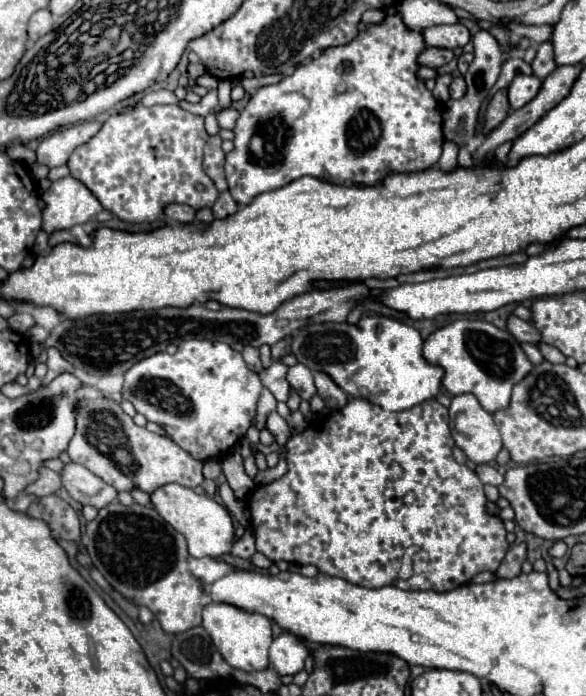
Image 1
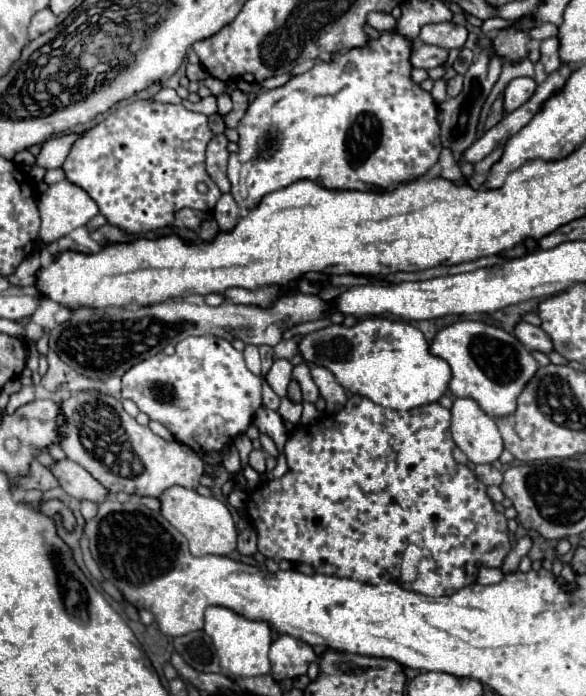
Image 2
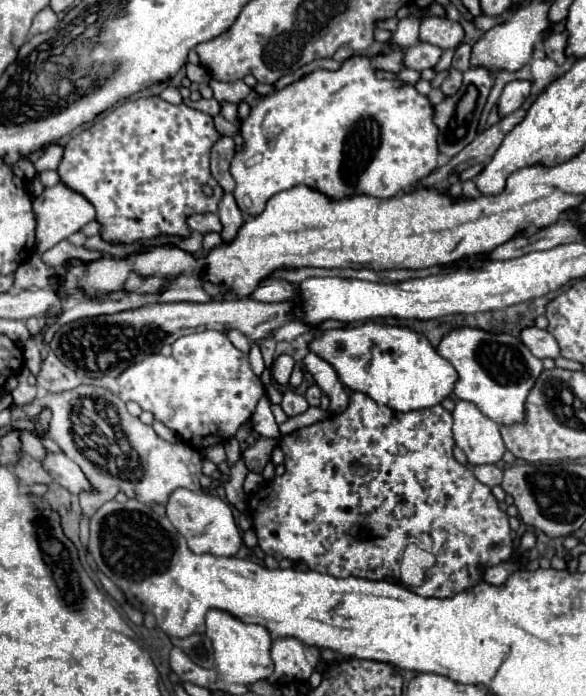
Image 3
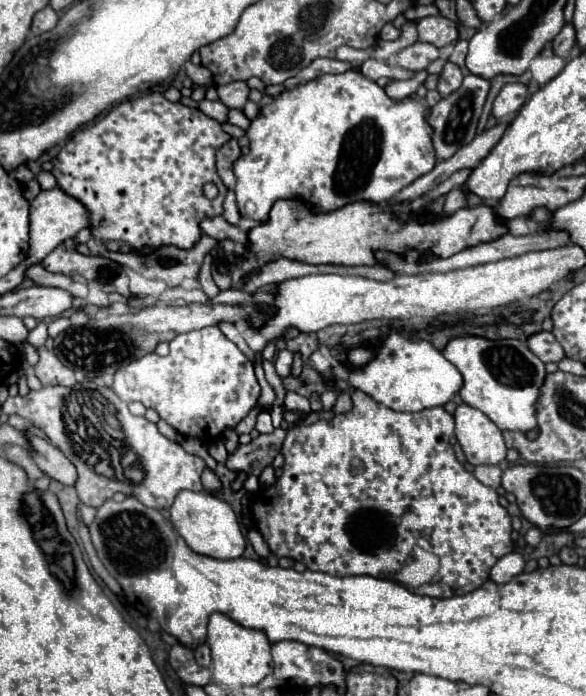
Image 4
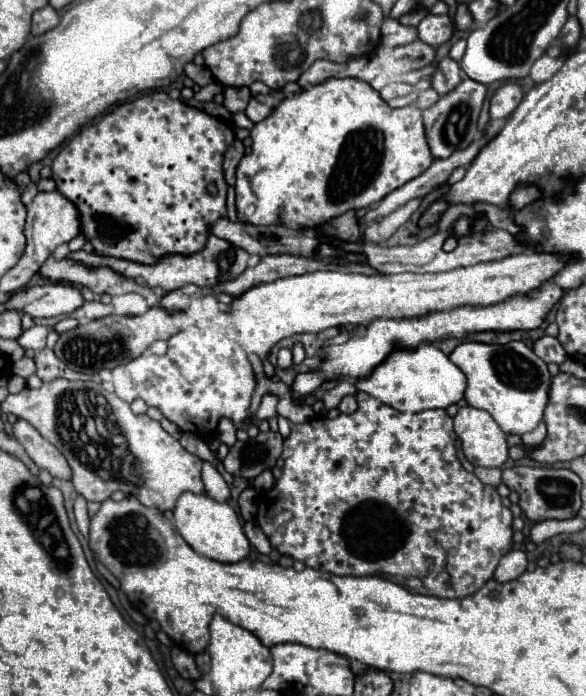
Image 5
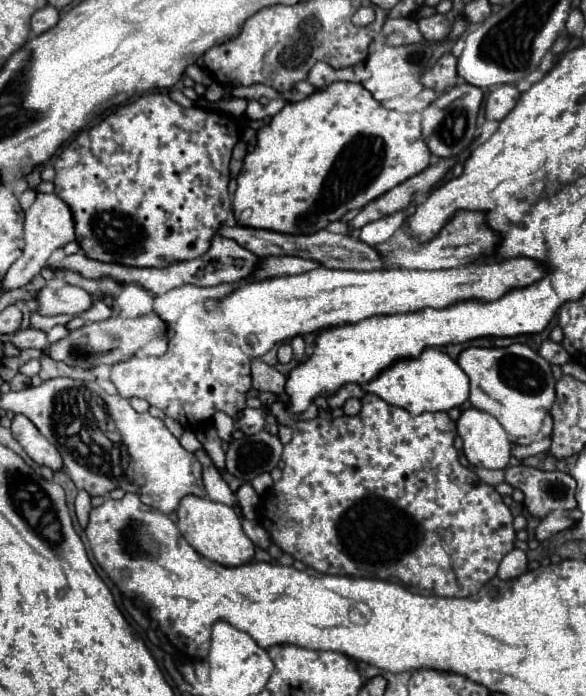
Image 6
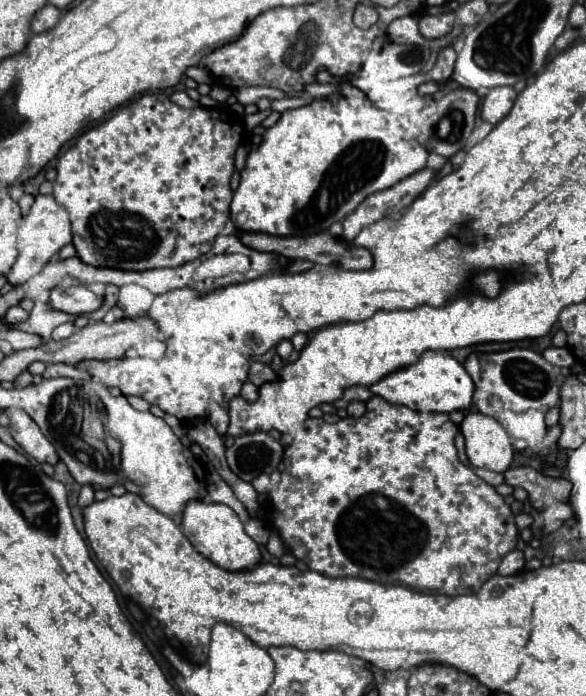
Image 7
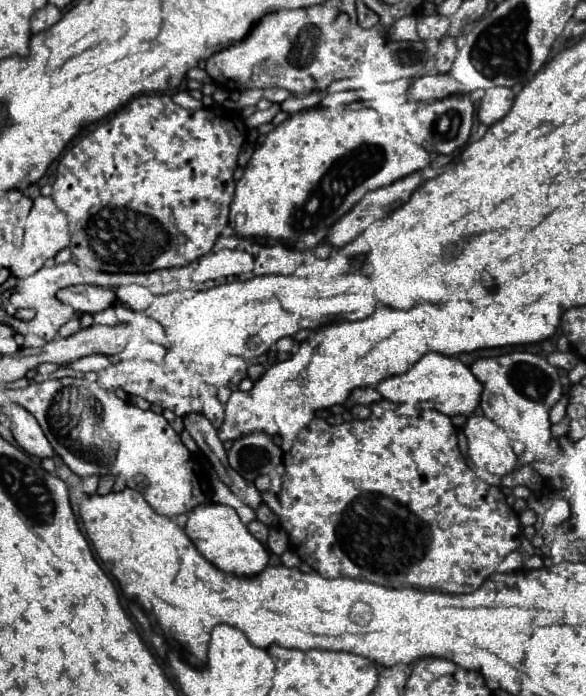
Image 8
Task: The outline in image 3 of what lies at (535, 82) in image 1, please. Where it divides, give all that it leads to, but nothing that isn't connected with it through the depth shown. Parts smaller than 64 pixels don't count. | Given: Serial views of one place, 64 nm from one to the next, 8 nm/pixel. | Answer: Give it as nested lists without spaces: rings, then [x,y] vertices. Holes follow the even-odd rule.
[[[514,80],[514,82],[506,84],[504,92],[502,92],[500,100],[498,100],[498,114],[500,114],[500,118],[516,112],[526,102],[528,96],[530,96],[530,82]]]

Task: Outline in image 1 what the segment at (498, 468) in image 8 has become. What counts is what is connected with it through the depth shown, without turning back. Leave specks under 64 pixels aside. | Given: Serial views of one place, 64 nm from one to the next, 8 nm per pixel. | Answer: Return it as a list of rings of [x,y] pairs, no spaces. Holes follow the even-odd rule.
[[[474,394],[452,398],[450,430],[456,446],[474,464],[488,464],[502,450],[502,438],[492,414],[480,406]]]

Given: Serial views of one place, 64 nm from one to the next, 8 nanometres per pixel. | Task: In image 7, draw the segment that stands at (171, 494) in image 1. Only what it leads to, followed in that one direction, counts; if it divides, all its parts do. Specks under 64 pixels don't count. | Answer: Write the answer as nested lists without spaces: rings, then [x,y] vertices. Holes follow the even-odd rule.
[[[188,502],[184,508],[184,520],[182,520],[182,532],[192,542],[192,546],[210,562],[216,566],[230,570],[230,572],[242,572],[252,570],[262,562],[262,554],[258,544],[244,532],[244,524],[240,522],[238,514],[224,504],[206,504],[206,502]]]

